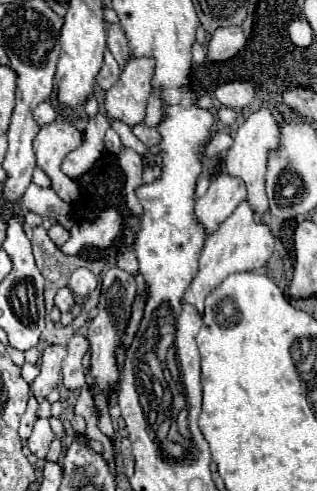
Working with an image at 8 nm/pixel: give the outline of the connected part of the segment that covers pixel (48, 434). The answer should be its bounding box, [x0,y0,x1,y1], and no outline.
[28,419,54,459]

